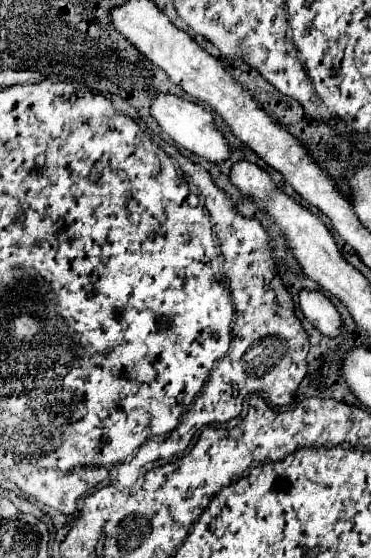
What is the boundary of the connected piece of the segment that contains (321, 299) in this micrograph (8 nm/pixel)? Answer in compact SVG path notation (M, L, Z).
M300 289L298 293L300 299L300 309L304 317L324 335L336 337L340 333L340 315L332 301L322 293L322 291L312 291L312 289Z

